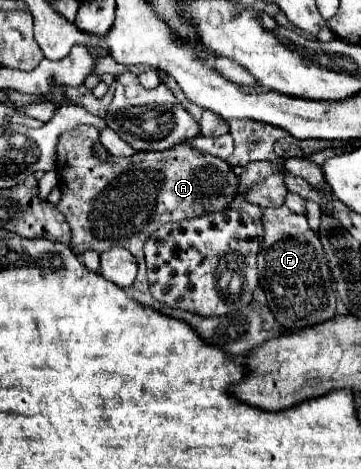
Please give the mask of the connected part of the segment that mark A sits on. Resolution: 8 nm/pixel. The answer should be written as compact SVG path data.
M77 126L61 134L57 146L57 174L61 178L59 188L63 196L57 208L69 220L73 230L71 242L77 256L85 250L101 254L115 246L127 248L139 266L133 286L147 292L149 284L143 260L145 240L167 222L227 210L243 186L225 160L185 144L163 152L135 152L127 158L109 156L101 160L95 154L99 134L95 126Z

